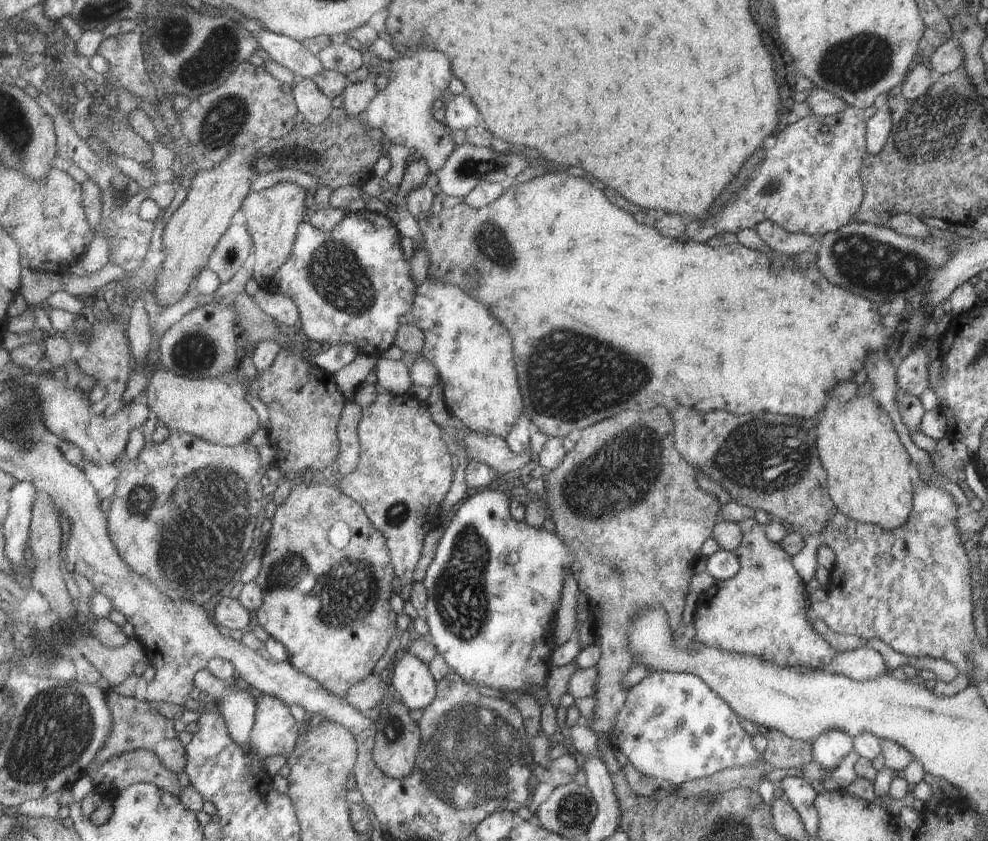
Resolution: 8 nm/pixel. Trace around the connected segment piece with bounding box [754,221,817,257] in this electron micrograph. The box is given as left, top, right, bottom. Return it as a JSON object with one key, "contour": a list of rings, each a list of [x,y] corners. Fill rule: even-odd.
{"contour":[[[761,221],[754,226],[754,230],[771,250],[788,257],[794,257],[807,250],[814,249],[817,240],[812,236],[787,232],[771,221]]]}

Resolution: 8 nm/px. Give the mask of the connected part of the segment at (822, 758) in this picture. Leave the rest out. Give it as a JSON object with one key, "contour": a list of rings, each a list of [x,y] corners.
{"contour":[[[837,729],[824,730],[812,740],[811,748],[813,761],[825,769],[827,776],[845,755],[852,756],[852,738]]]}

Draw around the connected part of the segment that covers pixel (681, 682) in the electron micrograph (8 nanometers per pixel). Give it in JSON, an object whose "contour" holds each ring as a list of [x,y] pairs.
{"contour":[[[653,671],[645,680],[636,684],[628,692],[625,708],[620,712],[616,732],[612,734],[611,744],[627,756],[639,772],[660,781],[676,785],[705,778],[714,772],[752,765],[759,753],[753,750],[749,736],[739,726],[732,707],[714,692],[702,679],[693,673],[673,671]]]}

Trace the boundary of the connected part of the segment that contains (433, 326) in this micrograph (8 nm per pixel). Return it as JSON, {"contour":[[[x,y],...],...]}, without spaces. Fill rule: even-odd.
{"contour":[[[430,276],[416,288],[410,320],[424,332],[426,343],[421,354],[440,370],[446,405],[450,413],[463,421],[465,427],[473,433],[497,435],[506,440],[520,418],[526,415],[524,394],[520,391],[520,378],[515,370],[515,354],[510,332],[496,319],[492,311],[481,301],[469,296],[463,288],[447,285],[443,280],[438,283]]]}

